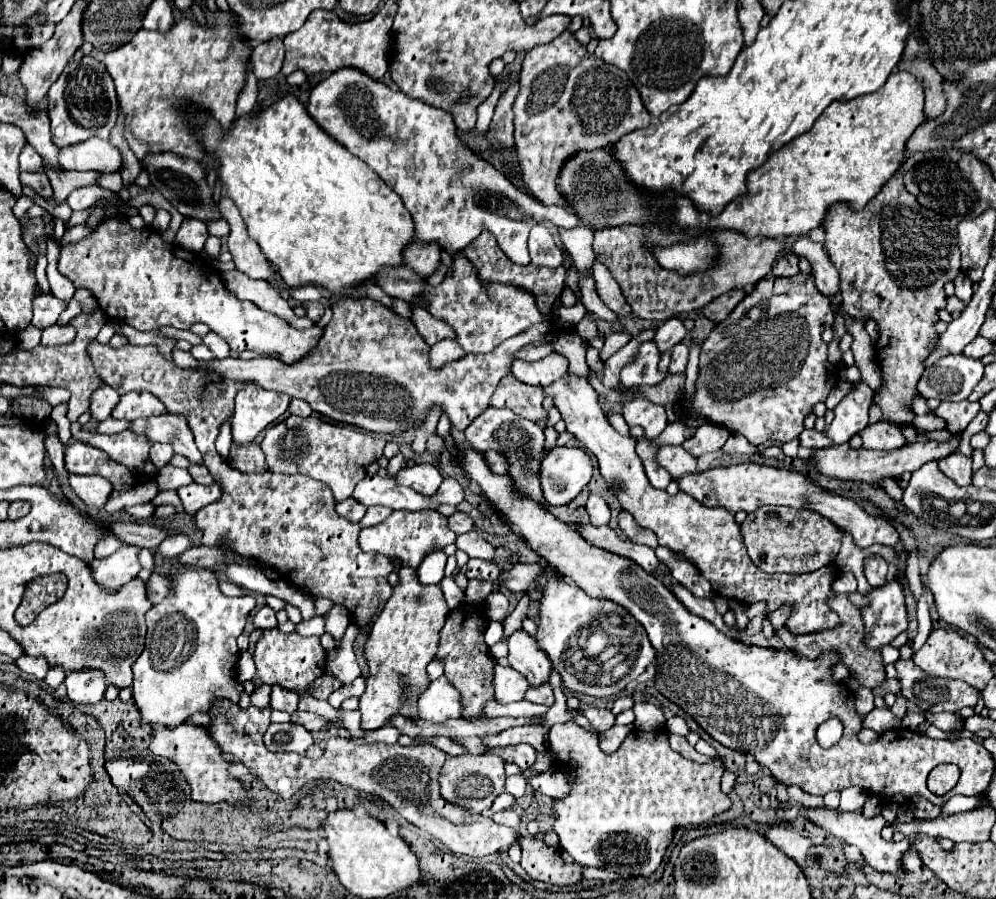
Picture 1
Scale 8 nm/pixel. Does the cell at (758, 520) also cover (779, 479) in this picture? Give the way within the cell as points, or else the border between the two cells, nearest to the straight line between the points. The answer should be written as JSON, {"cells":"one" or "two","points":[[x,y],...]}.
{"cells":"two","points":[[748,513],[754,512],[758,508],[773,505],[814,510],[814,512],[825,516],[841,529]]}

